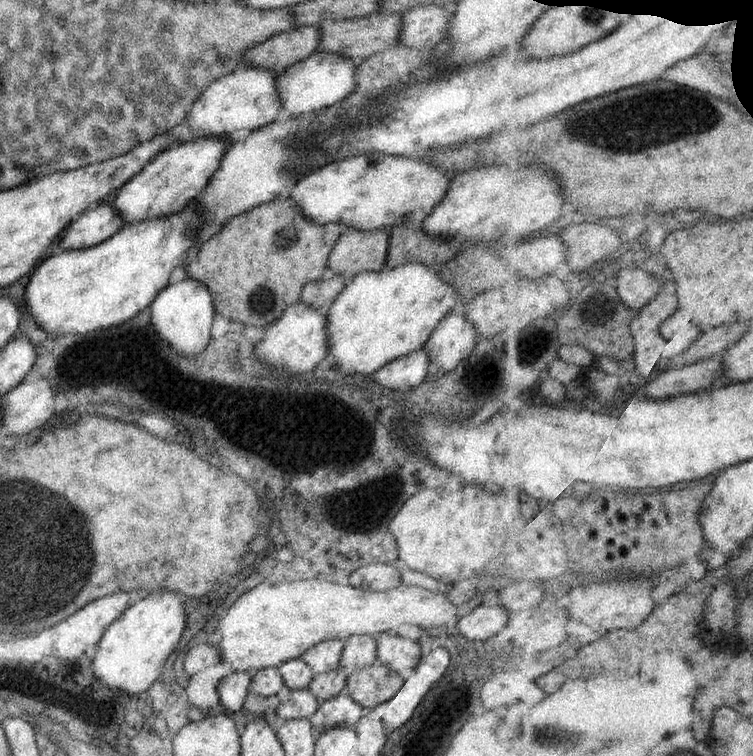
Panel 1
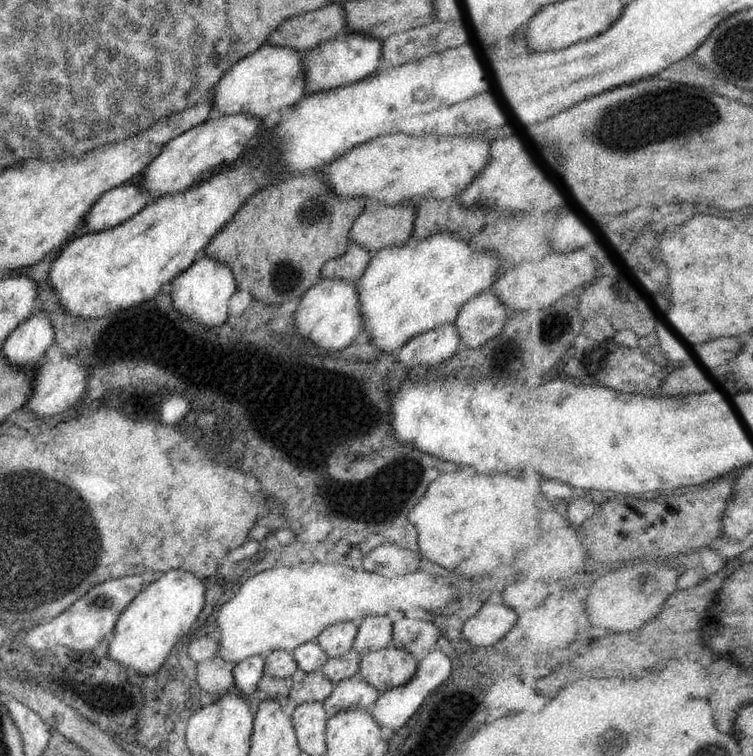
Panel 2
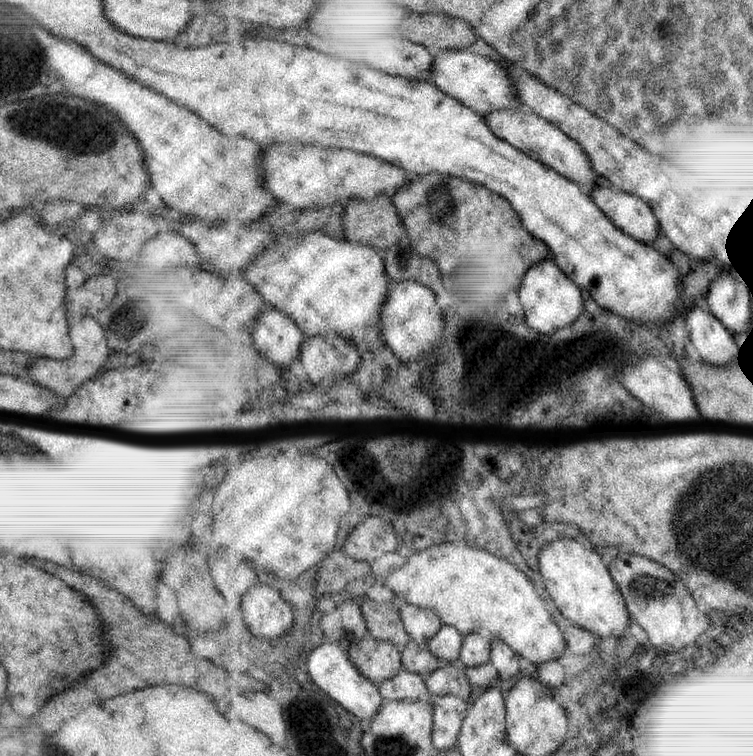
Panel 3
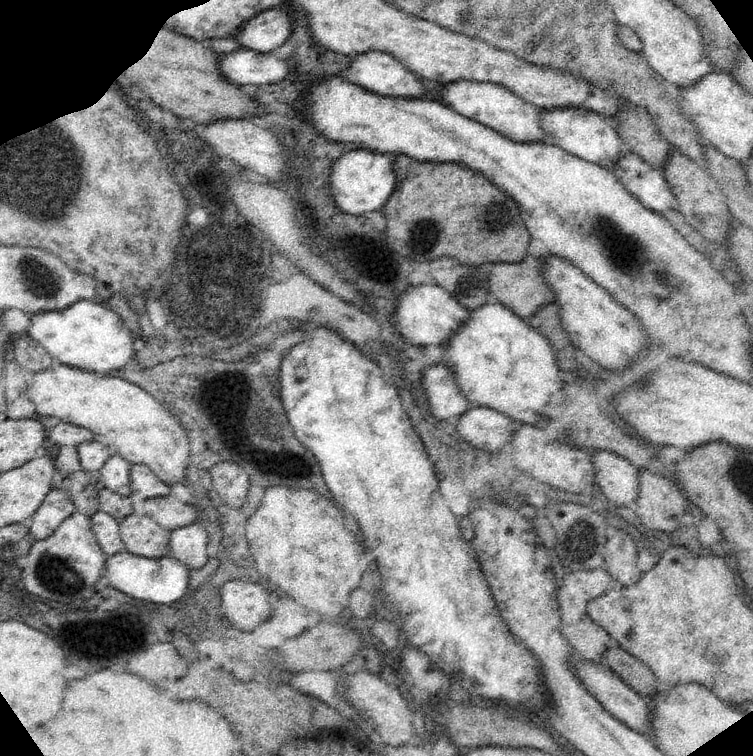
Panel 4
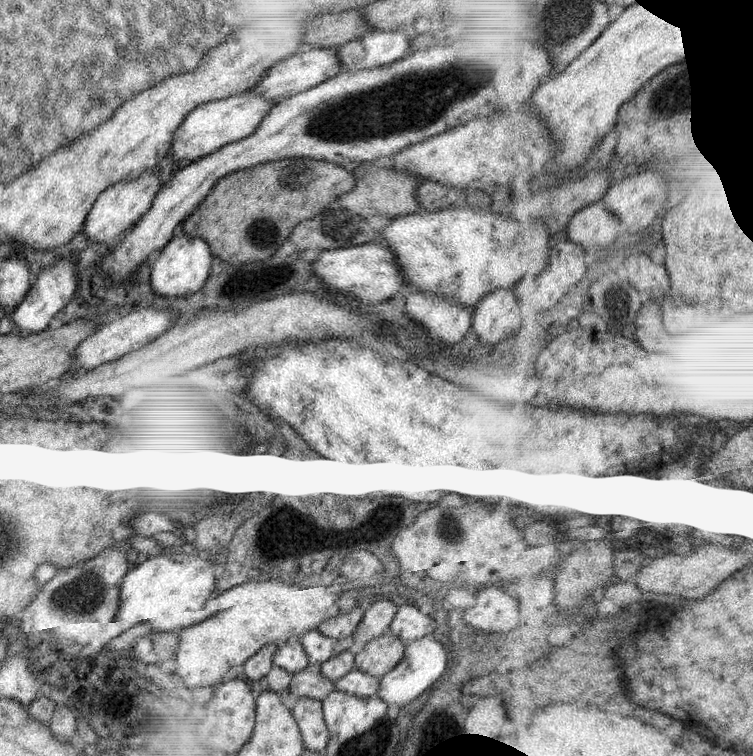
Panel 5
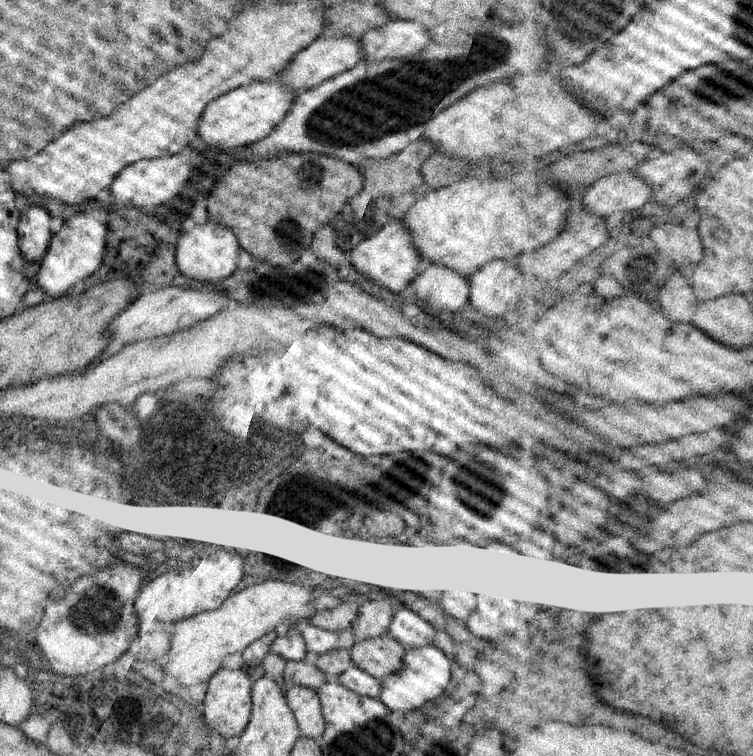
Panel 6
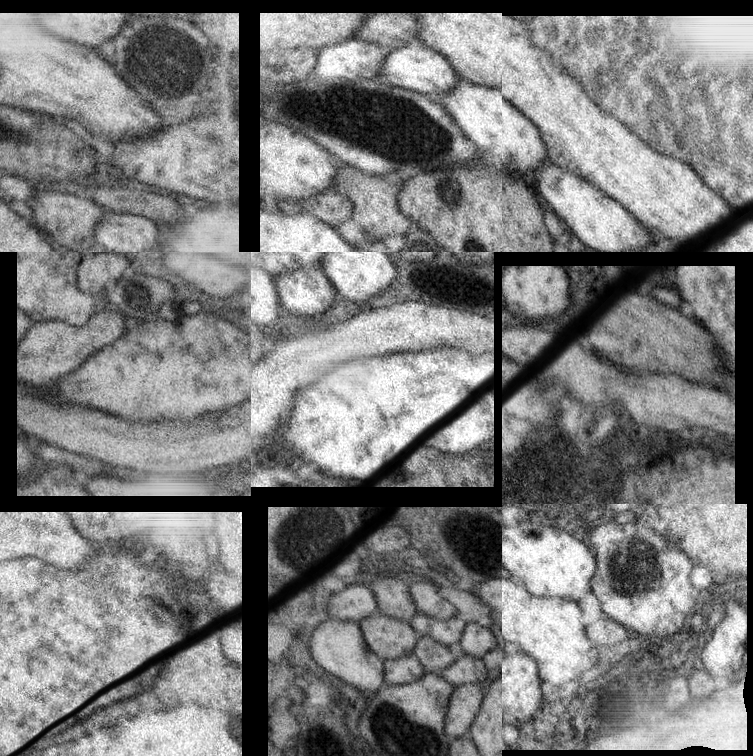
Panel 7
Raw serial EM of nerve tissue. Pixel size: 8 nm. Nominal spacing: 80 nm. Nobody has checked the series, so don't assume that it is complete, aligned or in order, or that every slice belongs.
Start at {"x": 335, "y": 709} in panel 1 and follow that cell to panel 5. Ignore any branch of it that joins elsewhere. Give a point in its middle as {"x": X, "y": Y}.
{"x": 353, "y": 682}

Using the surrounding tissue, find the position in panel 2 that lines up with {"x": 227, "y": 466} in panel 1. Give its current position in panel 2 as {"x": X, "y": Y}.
{"x": 240, "y": 451}

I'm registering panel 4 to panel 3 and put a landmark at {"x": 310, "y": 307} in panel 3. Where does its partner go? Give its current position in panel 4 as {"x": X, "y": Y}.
{"x": 479, "y": 387}

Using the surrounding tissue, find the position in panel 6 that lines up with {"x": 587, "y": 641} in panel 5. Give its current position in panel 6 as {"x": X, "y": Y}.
{"x": 580, "y": 645}

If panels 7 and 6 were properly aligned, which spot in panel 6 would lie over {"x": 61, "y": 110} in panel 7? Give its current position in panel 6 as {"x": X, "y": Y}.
{"x": 690, "y": 62}

